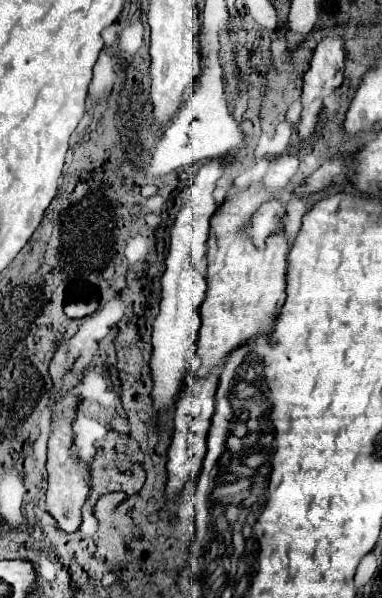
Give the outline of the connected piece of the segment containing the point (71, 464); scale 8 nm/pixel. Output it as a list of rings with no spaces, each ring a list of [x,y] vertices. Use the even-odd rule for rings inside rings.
[[[69,413],[69,417],[65,415],[57,415],[53,417],[53,431],[49,437],[49,461],[47,461],[47,471],[49,471],[49,489],[45,493],[45,509],[51,517],[55,517],[57,525],[67,531],[73,533],[79,529],[81,525],[81,507],[87,499],[89,493],[89,483],[87,483],[87,471],[79,465],[79,459],[71,453],[71,429],[61,429],[65,425],[65,421],[73,421],[75,417]]]

